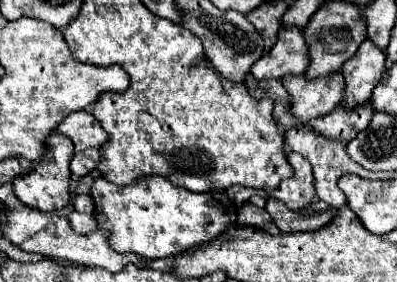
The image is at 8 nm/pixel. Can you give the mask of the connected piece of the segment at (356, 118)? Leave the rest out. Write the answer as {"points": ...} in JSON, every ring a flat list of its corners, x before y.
{"points":[[337,105,327,117,311,121,309,129,329,141,349,143,351,139,357,137,357,133,367,129,371,115,373,115,371,105,363,105,363,109,355,109,355,113,343,113,343,109,339,109]]}

